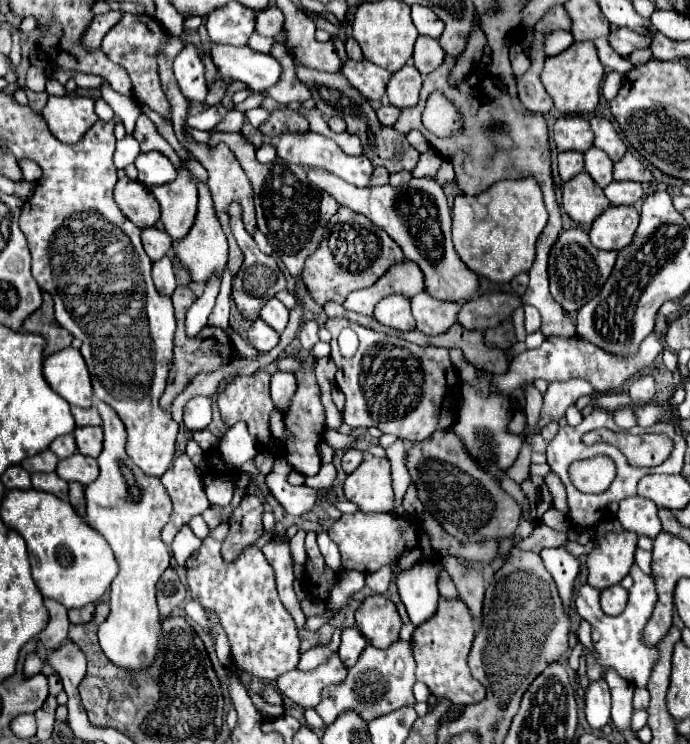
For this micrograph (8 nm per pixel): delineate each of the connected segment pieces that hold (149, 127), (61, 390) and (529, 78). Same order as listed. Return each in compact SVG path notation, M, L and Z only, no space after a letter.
M140 114L140 118L136 120L136 128L134 128L134 138L140 142L140 150L142 152L162 152L174 166L176 170L182 168L180 164L180 156L172 150L172 146L158 134L154 122L150 118L146 118L144 114Z
M64 348L44 360L44 378L70 406L90 408L94 404L90 374L76 348Z
M536 44L532 48L530 70L522 78L518 78L518 98L530 112L536 112L536 114L546 114L554 106L550 94L544 90L544 86L540 82L544 60L546 60L546 56L542 52L542 46Z

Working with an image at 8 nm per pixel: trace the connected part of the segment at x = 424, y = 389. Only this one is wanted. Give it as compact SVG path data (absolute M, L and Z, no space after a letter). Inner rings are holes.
M328 318L324 326L332 334L332 360L338 366L336 386L346 394L342 414L348 426L376 426L382 432L416 442L430 438L436 430L448 430L454 424L456 416L452 408L452 390L460 388L460 378L446 348L416 346L402 338L390 338L382 332L368 330L344 318ZM346 326L352 328L360 340L360 348L350 360L338 354L336 344L340 330Z

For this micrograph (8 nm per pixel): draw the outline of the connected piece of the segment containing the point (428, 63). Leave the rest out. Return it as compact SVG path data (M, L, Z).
M418 36L414 46L414 64L422 76L434 72L446 58L446 52L438 44L438 40L428 36Z

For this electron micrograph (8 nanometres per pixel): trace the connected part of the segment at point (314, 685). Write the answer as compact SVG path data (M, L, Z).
M338 652L330 654L328 660L314 670L292 670L278 678L278 688L284 696L300 706L318 706L322 700L322 688L332 684L344 684L348 668L344 668Z

